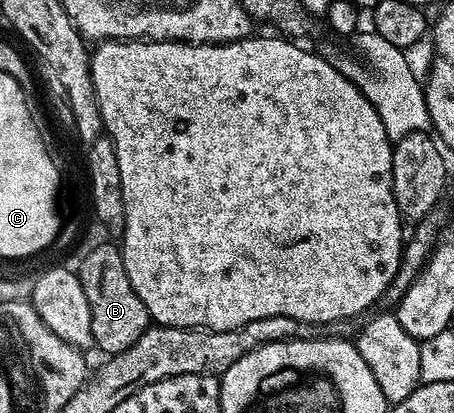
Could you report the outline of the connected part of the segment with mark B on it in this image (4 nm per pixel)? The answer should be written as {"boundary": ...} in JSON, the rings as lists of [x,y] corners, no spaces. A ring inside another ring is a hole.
{"boundary":[[[109,242],[91,250],[79,261],[78,275],[82,290],[86,290],[86,302],[90,302],[90,326],[92,342],[108,356],[124,352],[150,327],[150,317],[142,298],[134,294],[130,277],[126,274],[123,251],[115,243]]]}

